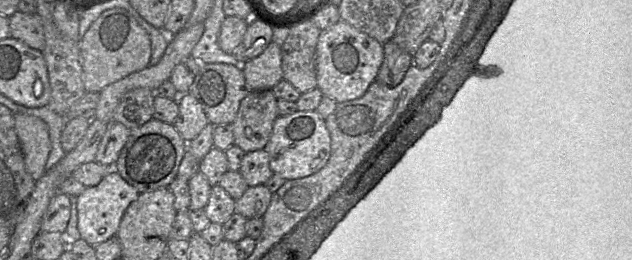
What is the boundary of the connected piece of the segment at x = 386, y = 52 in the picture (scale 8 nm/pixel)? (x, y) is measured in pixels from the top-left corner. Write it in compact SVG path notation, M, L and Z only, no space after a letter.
M387 41L383 44L383 62L376 81L388 87L396 86L412 65L413 55L400 48L393 41Z

